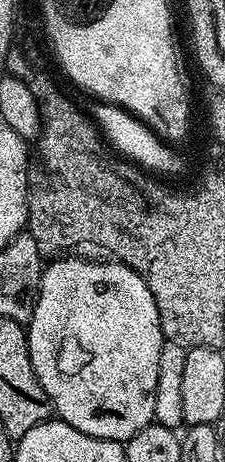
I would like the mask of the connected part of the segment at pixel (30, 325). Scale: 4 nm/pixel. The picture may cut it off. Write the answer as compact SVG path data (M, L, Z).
M67 255L62 259L52 260L43 270L43 278L39 280L39 293L35 296L33 315L25 325L29 359L33 363L33 371L41 383L41 387L45 387L45 395L49 395L51 408L58 420L69 423L69 427L77 427L77 431L81 431L85 435L126 443L131 440L133 435L137 435L137 431L141 431L145 426L152 424L155 419L153 403L157 391L157 363L161 359L161 347L165 343L163 332L159 326L157 303L142 275L133 271L128 265L124 265L122 261L114 259L82 261L79 257L71 256L75 255Z

